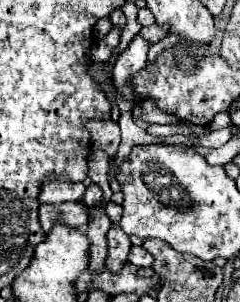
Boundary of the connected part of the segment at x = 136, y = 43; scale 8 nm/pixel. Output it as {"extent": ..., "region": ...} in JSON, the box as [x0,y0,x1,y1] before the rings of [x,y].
{"extent":[113,35,151,101],"region":[[[135,35],[133,41],[129,43],[129,47],[119,55],[119,59],[113,67],[113,79],[115,79],[115,85],[117,85],[117,93],[121,93],[127,101],[137,101],[137,97],[129,93],[127,81],[131,79],[131,75],[135,71],[145,67],[149,47],[151,47],[151,43],[143,35]]]}

